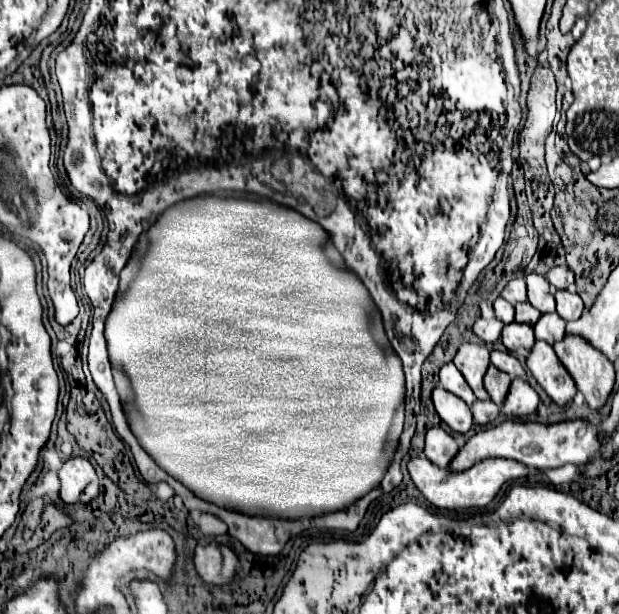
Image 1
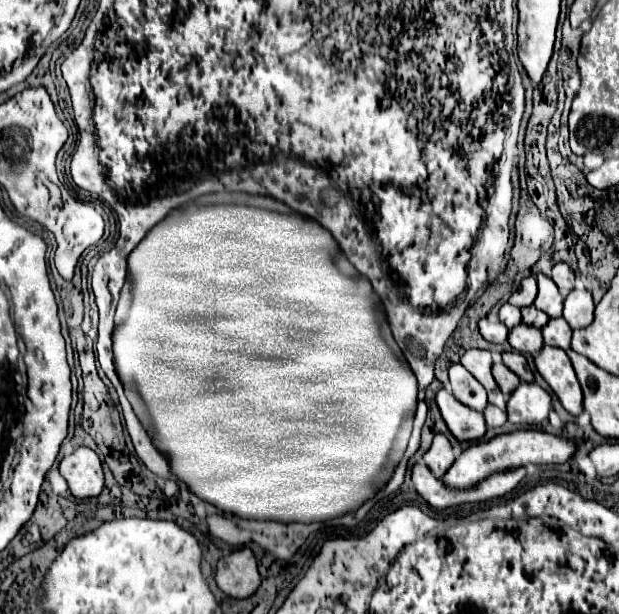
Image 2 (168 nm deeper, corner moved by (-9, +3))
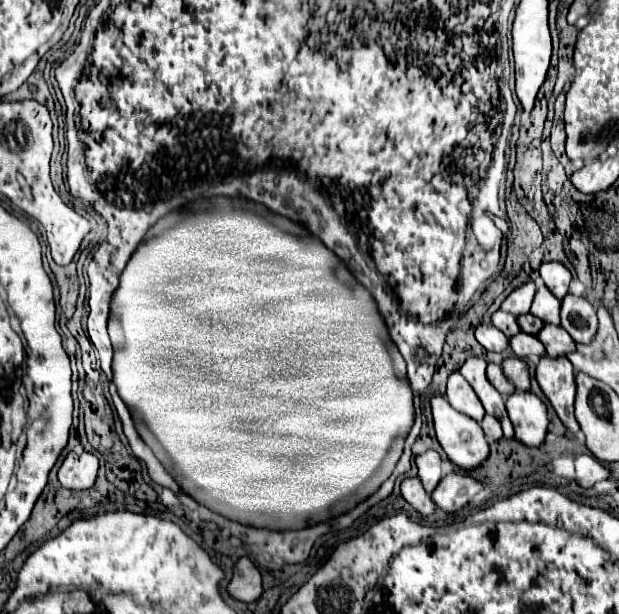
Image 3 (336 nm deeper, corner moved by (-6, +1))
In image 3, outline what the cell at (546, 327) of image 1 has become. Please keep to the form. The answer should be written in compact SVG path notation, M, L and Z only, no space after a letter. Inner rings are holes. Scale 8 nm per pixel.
M546 324L542 328L542 332L538 334L540 342L546 348L546 354L550 358L558 358L558 356L566 356L568 352L574 352L574 340L570 340L570 334L562 328L562 326L554 326L554 324Z

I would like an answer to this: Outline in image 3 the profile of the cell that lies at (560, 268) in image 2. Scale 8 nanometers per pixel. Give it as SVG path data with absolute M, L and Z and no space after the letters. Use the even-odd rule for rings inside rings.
M544 262L540 266L540 278L544 280L544 284L550 288L550 292L556 298L562 300L568 294L572 274L564 264L560 264L560 262Z

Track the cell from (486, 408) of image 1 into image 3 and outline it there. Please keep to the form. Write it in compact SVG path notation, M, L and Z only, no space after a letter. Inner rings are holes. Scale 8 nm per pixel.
M486 414L486 416L484 416L484 420L480 422L480 426L482 426L484 434L486 434L490 440L498 440L498 438L502 436L500 422L498 422L494 416L490 416L490 414Z

